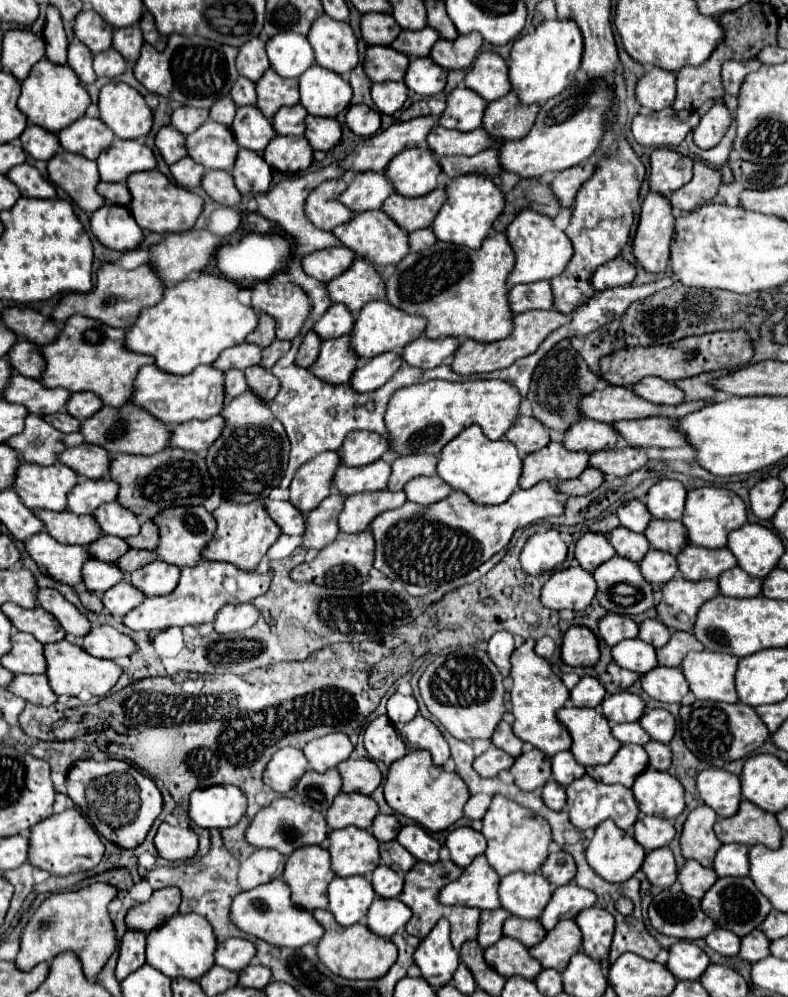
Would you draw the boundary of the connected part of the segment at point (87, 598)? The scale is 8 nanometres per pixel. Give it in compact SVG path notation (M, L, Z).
M81 590L79 598L81 598L83 606L87 606L89 610L93 610L93 612L105 612L105 606L103 606L103 602L101 602L101 598L97 594L93 594L89 590Z

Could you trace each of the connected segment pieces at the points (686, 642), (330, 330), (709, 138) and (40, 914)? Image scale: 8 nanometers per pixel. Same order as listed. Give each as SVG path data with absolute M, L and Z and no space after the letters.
M675 632L665 646L657 648L657 660L661 666L679 666L691 650L703 650L701 642L691 632Z
M331 304L331 308L323 314L323 318L315 324L313 330L323 340L329 340L349 334L351 328L353 328L353 314L349 314L349 310L345 310L345 306L341 304Z
M715 100L713 106L707 110L707 114L701 118L699 126L693 130L695 144L701 150L709 150L721 142L725 132L729 130L733 122L733 116L729 108L723 104L723 100Z
M91 884L75 892L51 894L33 912L21 934L21 948L15 958L15 966L23 972L31 970L39 962L51 962L61 952L73 952L83 968L85 978L93 980L101 966L115 950L115 928L107 912L107 904L115 898L117 888L111 884Z

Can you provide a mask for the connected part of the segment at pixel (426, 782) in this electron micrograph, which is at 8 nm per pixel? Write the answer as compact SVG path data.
M427 750L409 752L401 760L393 762L383 784L383 794L395 812L415 820L431 832L447 830L453 822L457 822L463 816L463 804L469 800L465 782L455 772L445 772L441 766L435 766Z

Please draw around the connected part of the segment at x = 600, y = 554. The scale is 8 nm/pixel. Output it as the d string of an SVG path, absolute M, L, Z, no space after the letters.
M587 532L575 544L575 558L577 558L579 566L587 572L593 572L599 564L607 562L613 556L615 556L615 550L609 544L605 534Z

